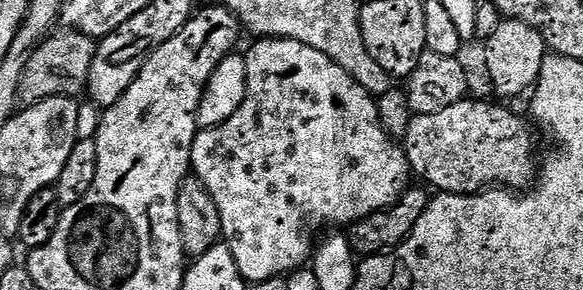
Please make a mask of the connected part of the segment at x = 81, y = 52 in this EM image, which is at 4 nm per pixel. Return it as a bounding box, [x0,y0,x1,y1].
[17,30,97,106]

